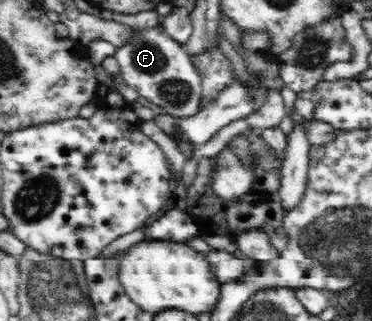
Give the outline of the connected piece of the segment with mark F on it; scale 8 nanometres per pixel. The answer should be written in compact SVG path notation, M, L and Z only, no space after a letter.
M162 26L143 28L143 33L130 34L132 42L127 42L115 55L124 83L173 118L191 118L200 113L203 94L201 74L194 68L182 44L171 38Z

